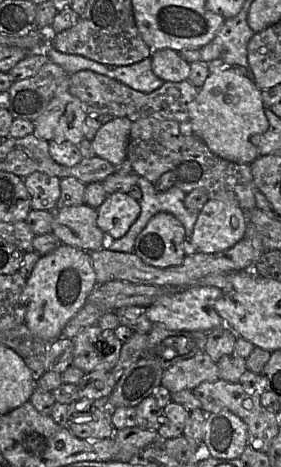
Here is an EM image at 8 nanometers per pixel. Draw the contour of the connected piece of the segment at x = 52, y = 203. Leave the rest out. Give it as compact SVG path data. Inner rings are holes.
M33 172L23 178L31 196L31 208L40 211L55 211L60 197L60 180L43 172Z

